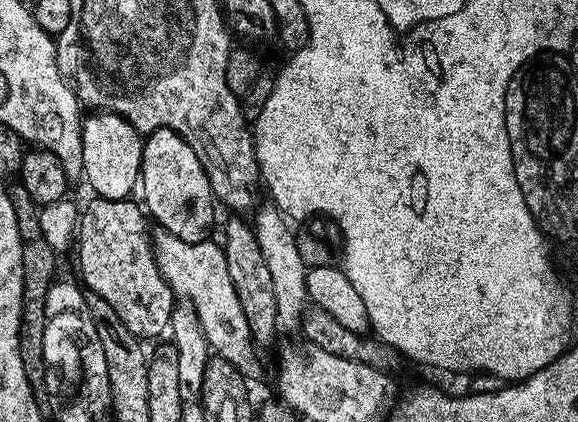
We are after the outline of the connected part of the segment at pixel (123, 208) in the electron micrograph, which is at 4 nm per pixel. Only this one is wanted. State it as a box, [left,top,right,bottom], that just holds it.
[76,197,176,340]

